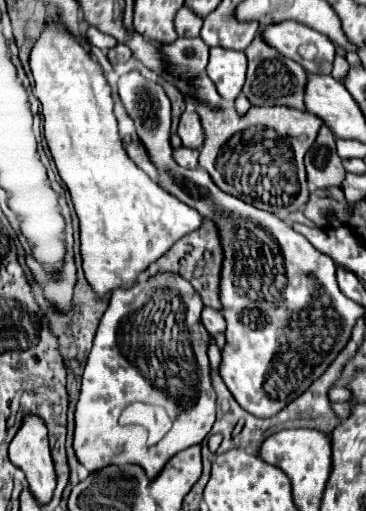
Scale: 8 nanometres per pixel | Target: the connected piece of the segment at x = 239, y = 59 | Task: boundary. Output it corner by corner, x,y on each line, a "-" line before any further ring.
210,48
210,62
206,66
206,74
214,82
218,94
226,102
234,102
244,86
244,76
246,76
244,52

